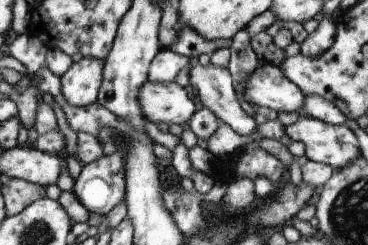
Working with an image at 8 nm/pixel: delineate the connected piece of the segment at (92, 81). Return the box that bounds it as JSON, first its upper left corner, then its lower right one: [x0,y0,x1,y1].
[60,57,104,107]

